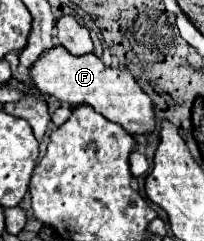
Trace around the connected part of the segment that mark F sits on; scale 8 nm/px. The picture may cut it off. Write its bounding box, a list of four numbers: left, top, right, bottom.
[32,46,156,134]

